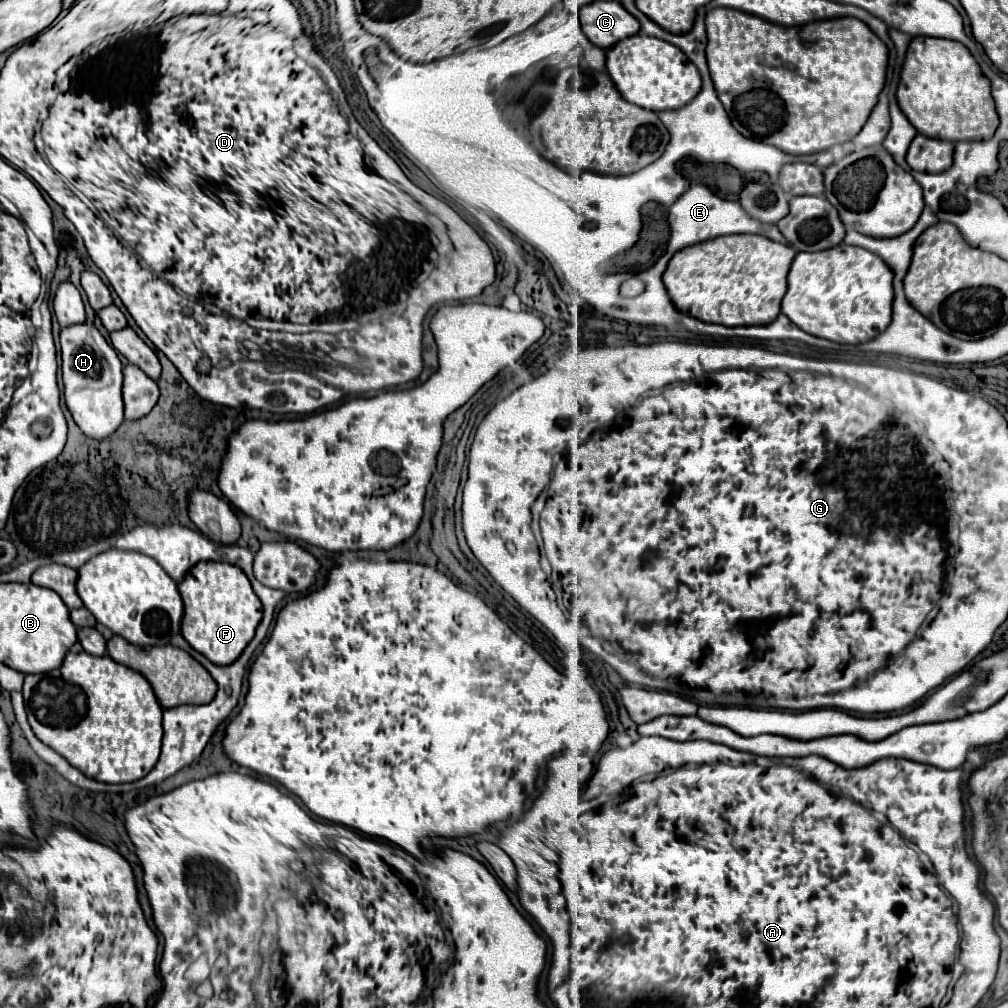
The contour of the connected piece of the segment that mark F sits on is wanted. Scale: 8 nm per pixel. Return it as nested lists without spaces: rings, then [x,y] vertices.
[[[203,561],[187,571],[185,581],[179,583],[179,593],[185,607],[181,621],[185,641],[215,665],[231,665],[253,639],[261,621],[261,601],[253,593],[247,575],[237,565]]]

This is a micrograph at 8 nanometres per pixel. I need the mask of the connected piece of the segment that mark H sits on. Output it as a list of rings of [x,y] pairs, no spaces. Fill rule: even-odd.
[[[89,323],[61,329],[61,357],[63,357],[63,385],[65,405],[73,415],[77,427],[91,439],[107,439],[123,423],[123,365],[117,351],[103,339],[103,335]]]

